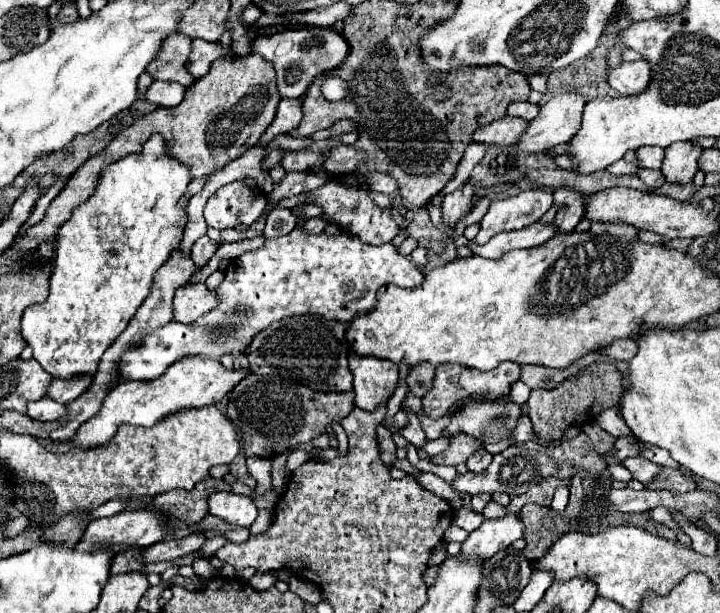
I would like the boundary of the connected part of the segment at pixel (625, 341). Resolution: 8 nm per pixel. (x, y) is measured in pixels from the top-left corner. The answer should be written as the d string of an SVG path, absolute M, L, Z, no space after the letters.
M622 338L622 340L614 340L612 344L608 344L606 348L598 350L604 356L610 356L614 360L630 360L636 354L636 342L632 338Z

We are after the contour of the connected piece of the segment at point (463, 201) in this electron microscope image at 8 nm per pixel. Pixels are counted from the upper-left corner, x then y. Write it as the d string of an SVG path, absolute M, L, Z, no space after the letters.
M468 180L462 188L458 188L458 190L454 190L454 192L444 196L444 204L442 204L444 222L454 226L460 218L464 218L468 214L472 192L474 192L474 182Z

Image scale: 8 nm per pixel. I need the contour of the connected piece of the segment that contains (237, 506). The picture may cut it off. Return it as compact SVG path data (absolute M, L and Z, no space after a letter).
M214 492L208 498L208 504L210 504L210 514L214 514L230 524L236 524L236 526L250 528L250 524L258 516L258 510L256 510L252 498L244 496L244 494Z

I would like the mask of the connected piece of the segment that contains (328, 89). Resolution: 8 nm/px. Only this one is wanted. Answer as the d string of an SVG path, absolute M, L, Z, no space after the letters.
M328 76L322 84L322 94L326 100L332 100L332 102L340 102L346 98L348 94L348 88L346 88L346 80L338 78L338 76Z

